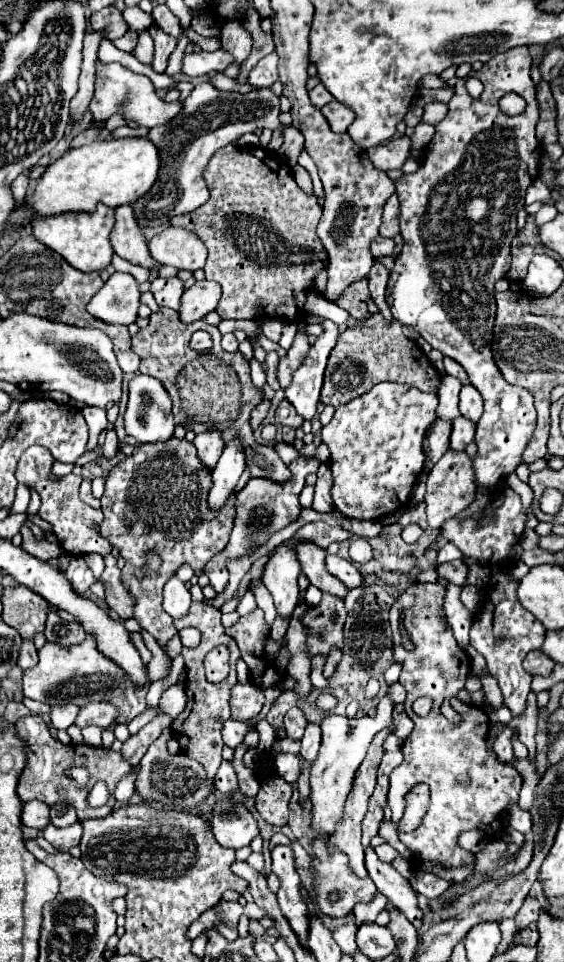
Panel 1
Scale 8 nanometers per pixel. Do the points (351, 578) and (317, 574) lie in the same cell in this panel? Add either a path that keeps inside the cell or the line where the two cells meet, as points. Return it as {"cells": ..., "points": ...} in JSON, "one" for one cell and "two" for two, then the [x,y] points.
{"cells":"two","points":[[328,555],[325,557],[325,567],[327,568],[327,573],[329,573],[329,575],[332,575],[333,577],[336,577],[349,590]]}

